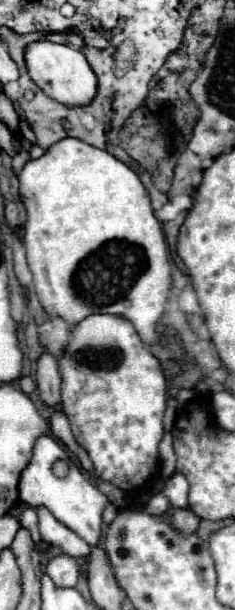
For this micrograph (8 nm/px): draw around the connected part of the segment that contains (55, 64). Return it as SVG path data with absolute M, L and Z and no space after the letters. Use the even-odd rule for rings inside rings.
M41 40L27 46L25 62L31 80L43 90L47 98L53 98L55 102L61 102L65 106L87 106L93 102L99 82L81 50Z

